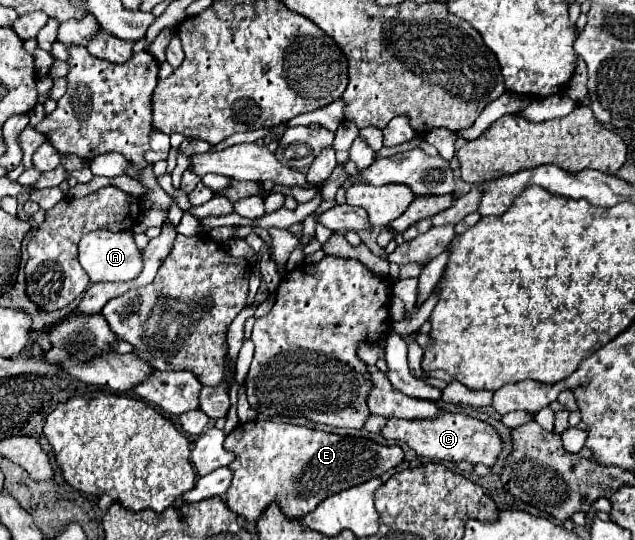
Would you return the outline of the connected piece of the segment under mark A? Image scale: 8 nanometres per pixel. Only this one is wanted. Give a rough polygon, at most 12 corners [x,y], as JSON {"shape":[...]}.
{"shape":[[95,230],[78,244],[91,282],[127,282],[143,270],[131,230]]}

